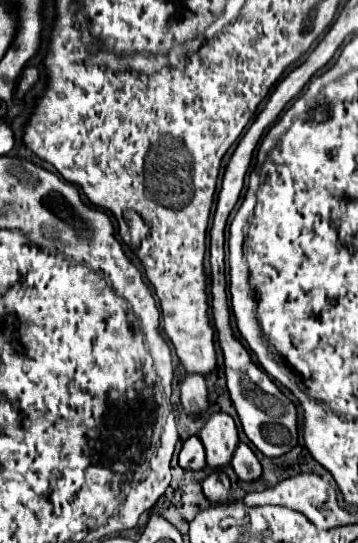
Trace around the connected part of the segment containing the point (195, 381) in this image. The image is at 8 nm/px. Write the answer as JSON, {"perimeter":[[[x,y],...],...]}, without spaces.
{"perimeter":[[[186,375],[180,385],[180,403],[186,415],[200,415],[208,411],[208,389],[202,375]]]}

